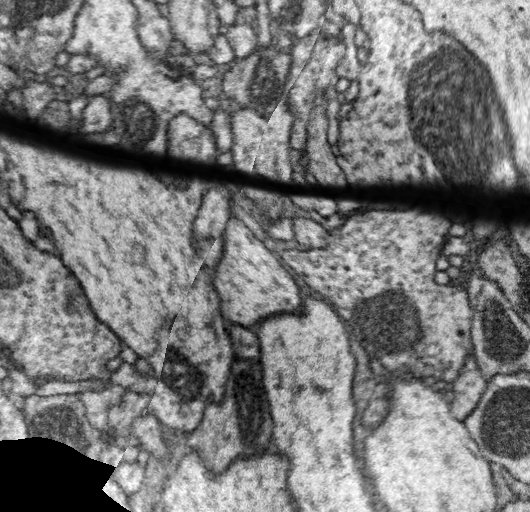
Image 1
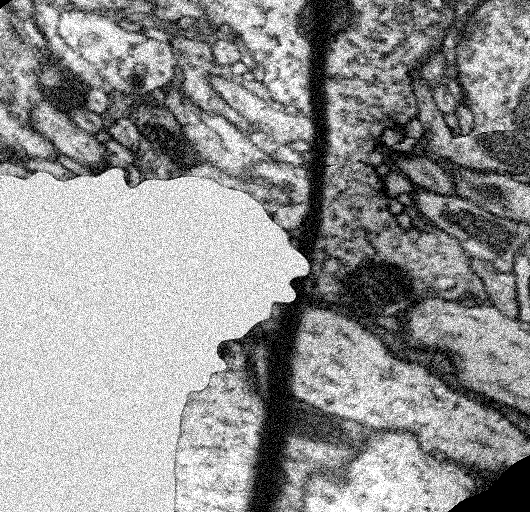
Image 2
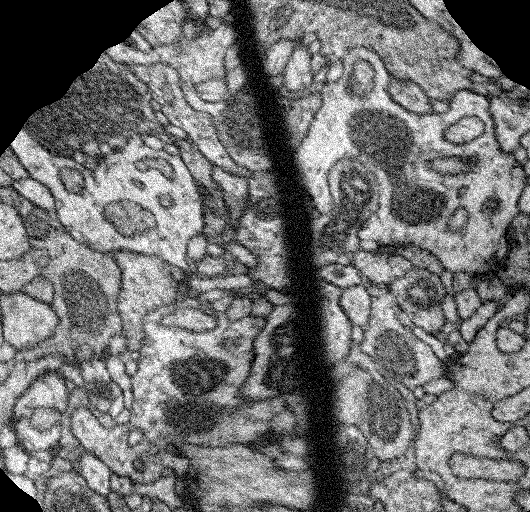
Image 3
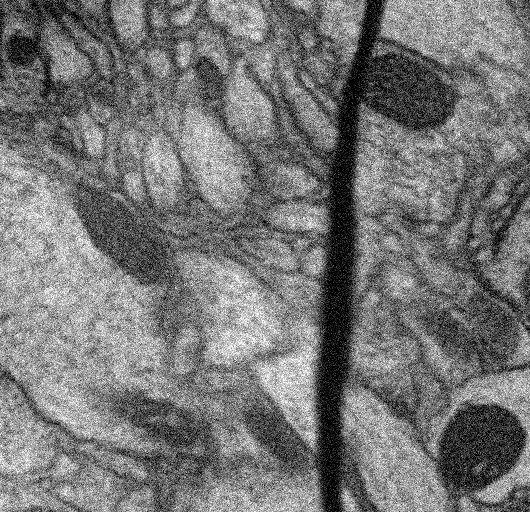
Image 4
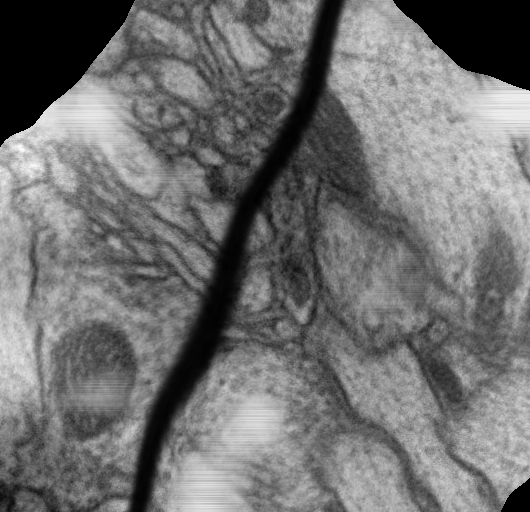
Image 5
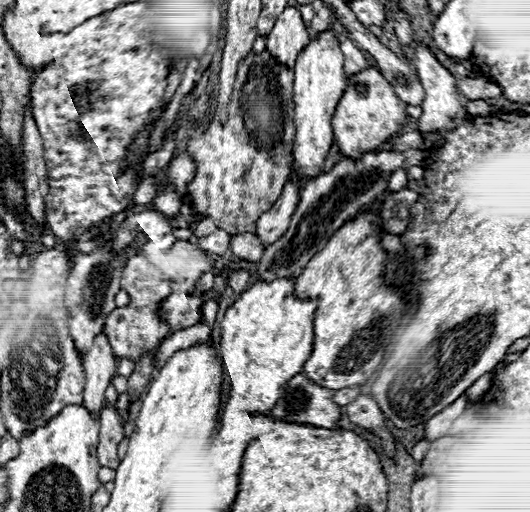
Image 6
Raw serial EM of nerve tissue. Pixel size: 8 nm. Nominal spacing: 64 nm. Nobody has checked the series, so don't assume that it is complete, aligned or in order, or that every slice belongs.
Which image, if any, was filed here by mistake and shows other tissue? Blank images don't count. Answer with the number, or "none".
3

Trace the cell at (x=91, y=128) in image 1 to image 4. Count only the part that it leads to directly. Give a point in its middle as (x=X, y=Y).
(x=92, y=134)

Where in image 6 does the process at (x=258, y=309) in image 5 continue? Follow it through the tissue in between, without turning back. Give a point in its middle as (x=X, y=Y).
(x=269, y=228)

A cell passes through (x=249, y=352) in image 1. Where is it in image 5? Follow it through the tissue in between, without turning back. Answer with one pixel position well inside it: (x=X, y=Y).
(x=438, y=333)

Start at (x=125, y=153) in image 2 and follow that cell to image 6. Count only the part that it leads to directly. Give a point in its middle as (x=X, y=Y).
(x=371, y=12)

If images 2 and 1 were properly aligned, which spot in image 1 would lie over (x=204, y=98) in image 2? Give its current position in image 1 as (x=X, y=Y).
(x=298, y=91)

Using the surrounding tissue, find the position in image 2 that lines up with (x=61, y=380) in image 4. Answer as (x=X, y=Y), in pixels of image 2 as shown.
(x=188, y=485)

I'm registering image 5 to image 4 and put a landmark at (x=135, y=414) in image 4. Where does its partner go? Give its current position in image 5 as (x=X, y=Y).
(x=494, y=298)

